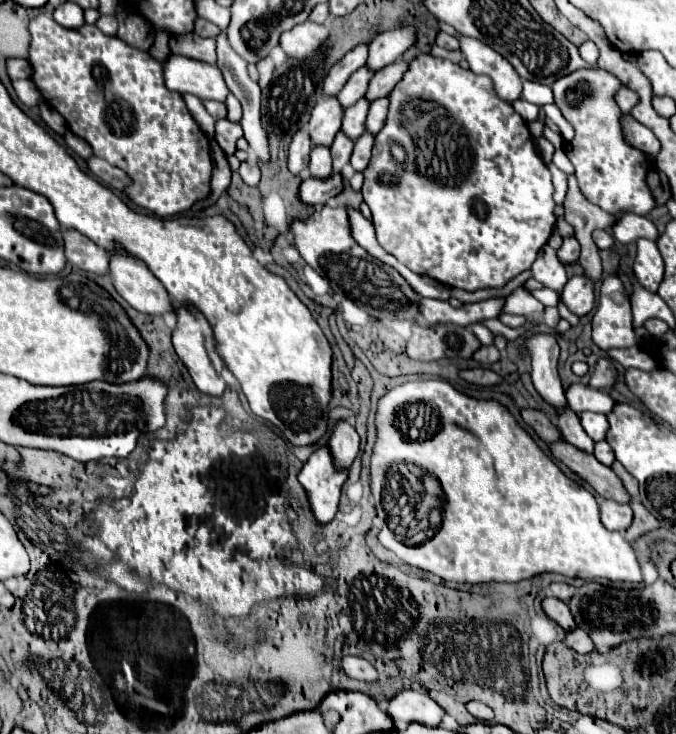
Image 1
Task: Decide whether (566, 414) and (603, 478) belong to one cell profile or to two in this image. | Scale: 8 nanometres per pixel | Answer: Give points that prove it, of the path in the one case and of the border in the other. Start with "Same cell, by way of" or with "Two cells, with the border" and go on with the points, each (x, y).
Two cells, with the border (564, 440), (567, 443), (570, 443), (571, 445), (575, 445), (575, 447), (578, 447), (579, 449), (585, 450), (587, 453), (593, 454)

